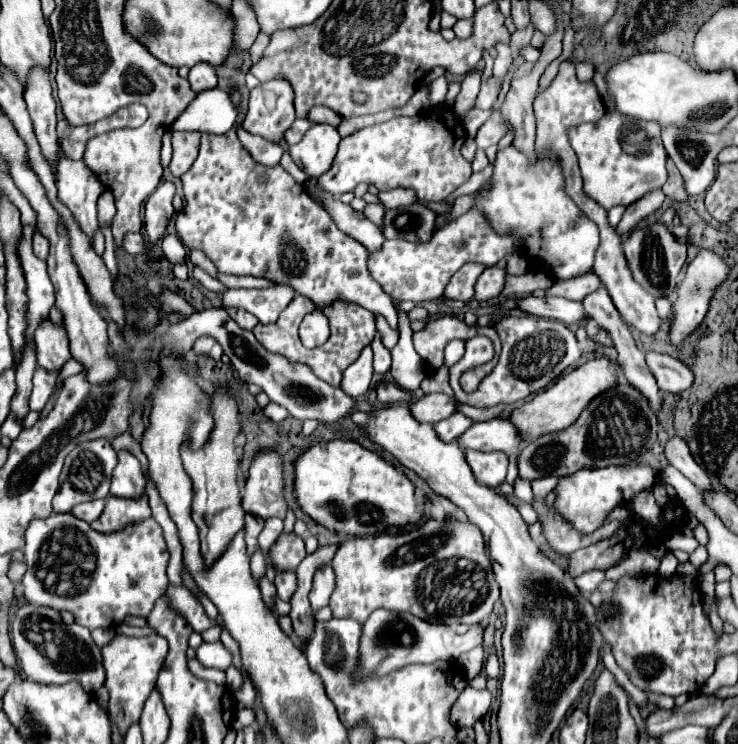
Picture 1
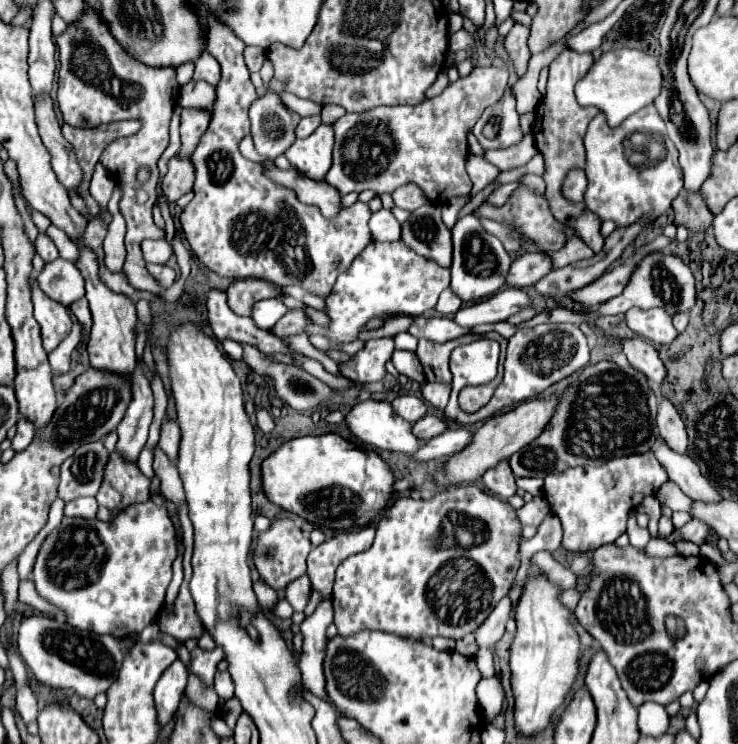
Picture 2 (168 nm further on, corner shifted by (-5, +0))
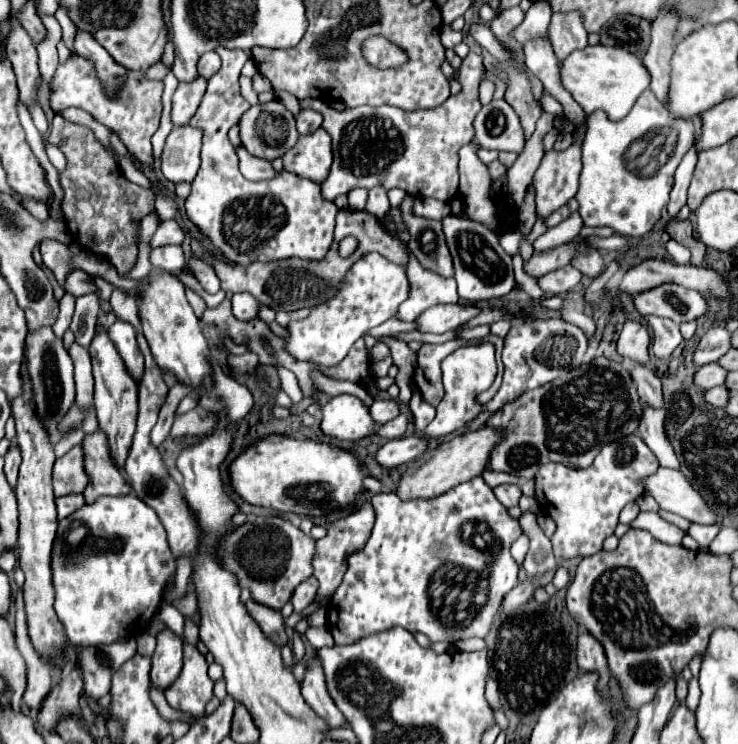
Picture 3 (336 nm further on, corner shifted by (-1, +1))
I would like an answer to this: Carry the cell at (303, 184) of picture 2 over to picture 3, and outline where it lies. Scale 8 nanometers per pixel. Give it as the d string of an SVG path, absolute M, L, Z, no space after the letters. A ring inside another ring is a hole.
M239 145L235 151L237 151L239 167L241 167L241 173L245 175L245 179L251 179L251 181L263 181L263 179L271 179L271 177L277 175L277 171L271 167L269 161L257 159L257 157L249 155L249 153L245 151L243 145Z

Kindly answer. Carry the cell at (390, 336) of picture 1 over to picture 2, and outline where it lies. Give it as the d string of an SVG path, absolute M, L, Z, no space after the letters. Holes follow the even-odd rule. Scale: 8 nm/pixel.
M401 332L393 340L395 340L395 348L403 348L403 350L415 350L417 348L417 338L411 336L409 332Z

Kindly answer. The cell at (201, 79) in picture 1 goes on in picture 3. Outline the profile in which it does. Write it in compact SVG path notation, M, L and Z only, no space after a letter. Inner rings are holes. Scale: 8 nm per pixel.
M215 51L205 53L199 59L199 75L205 77L205 79L209 79L211 75L215 75L219 71L219 67L221 67L221 59L219 59L219 55Z

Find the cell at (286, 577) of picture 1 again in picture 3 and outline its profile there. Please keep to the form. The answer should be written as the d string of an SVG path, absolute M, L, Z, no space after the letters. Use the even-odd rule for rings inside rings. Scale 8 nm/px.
M315 577L307 579L305 583L301 583L301 585L297 587L297 591L293 593L293 599L291 599L291 603L293 603L293 607L295 607L295 611L297 611L297 613L305 611L305 609L315 601L317 587L319 587L319 583L317 583L317 579L315 579Z

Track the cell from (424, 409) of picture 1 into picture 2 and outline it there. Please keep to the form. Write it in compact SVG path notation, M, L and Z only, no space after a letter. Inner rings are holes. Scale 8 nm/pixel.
M397 396L391 404L393 410L409 422L417 422L427 416L427 404L417 396Z

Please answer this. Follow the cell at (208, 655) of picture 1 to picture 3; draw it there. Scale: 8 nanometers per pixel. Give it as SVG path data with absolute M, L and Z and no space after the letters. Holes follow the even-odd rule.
M185 643L183 669L179 677L165 689L165 699L173 709L199 719L205 713L205 705L211 697L213 681L207 675L207 661L193 645Z

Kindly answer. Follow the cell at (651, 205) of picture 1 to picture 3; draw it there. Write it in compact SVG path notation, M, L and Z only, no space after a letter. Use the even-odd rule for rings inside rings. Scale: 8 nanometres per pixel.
M561 267L557 271L549 271L545 275L541 275L537 279L539 287L547 293L547 295L561 295L567 293L569 289L573 289L577 283L581 281L581 273L575 267Z

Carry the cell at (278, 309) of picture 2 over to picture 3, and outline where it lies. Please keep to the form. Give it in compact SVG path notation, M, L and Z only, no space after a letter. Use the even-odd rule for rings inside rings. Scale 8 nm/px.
M235 293L233 299L233 315L241 321L247 321L247 319L253 319L257 317L257 309L259 309L259 301L253 299L253 295L247 295L247 293Z

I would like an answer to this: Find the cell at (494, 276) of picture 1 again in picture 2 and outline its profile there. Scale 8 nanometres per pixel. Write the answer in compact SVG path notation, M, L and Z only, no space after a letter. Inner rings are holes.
M525 252L519 256L505 276L505 284L513 288L533 286L541 276L551 270L551 260L543 252Z

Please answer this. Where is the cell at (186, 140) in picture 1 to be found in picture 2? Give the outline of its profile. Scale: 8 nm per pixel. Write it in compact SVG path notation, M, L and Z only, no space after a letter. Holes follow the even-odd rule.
M183 110L181 112L181 150L179 150L181 160L193 154L203 132L209 126L209 120L211 116L205 110Z

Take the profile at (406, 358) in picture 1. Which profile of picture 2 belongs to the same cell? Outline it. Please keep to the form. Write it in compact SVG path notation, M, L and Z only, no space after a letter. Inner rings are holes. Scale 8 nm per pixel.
M395 350L391 360L393 360L395 368L399 370L399 374L403 374L403 376L407 376L409 380L419 382L419 384L425 382L425 374L423 374L421 362L419 362L419 358L417 358L415 352L409 352L409 350Z

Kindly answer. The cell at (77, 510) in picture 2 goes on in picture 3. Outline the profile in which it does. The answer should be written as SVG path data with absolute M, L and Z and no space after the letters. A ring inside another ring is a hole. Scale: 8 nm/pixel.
M63 495L63 497L57 497L55 499L55 505L57 505L57 513L59 513L59 519L65 519L67 515L71 515L73 511L77 511L77 507L85 505L85 499L83 495Z

